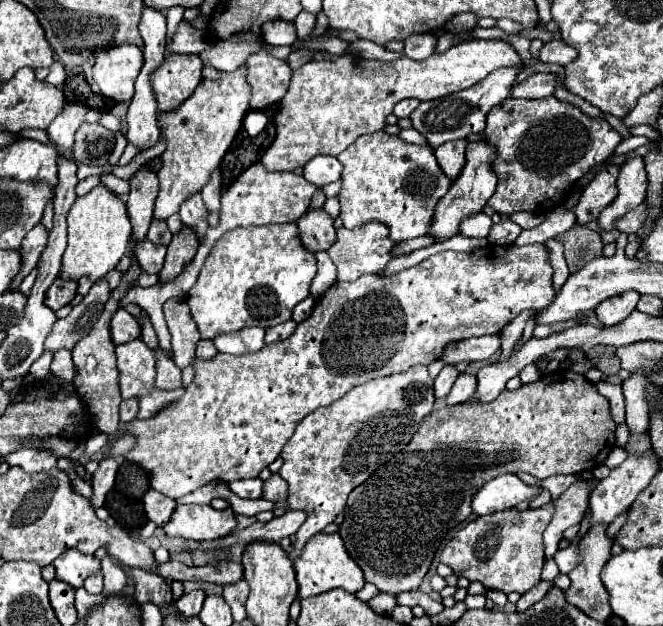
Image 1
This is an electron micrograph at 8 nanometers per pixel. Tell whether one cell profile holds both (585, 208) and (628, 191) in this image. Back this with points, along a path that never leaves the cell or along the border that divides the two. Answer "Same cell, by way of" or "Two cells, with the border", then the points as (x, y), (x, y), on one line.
Two cells, with the border (597, 221), (601, 212), (617, 197), (616, 183), (619, 175), (619, 166)

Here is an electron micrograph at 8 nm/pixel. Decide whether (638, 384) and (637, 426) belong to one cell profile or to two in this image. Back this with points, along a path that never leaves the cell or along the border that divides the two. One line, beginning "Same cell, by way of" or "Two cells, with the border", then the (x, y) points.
Same cell, by way of (637, 405)

